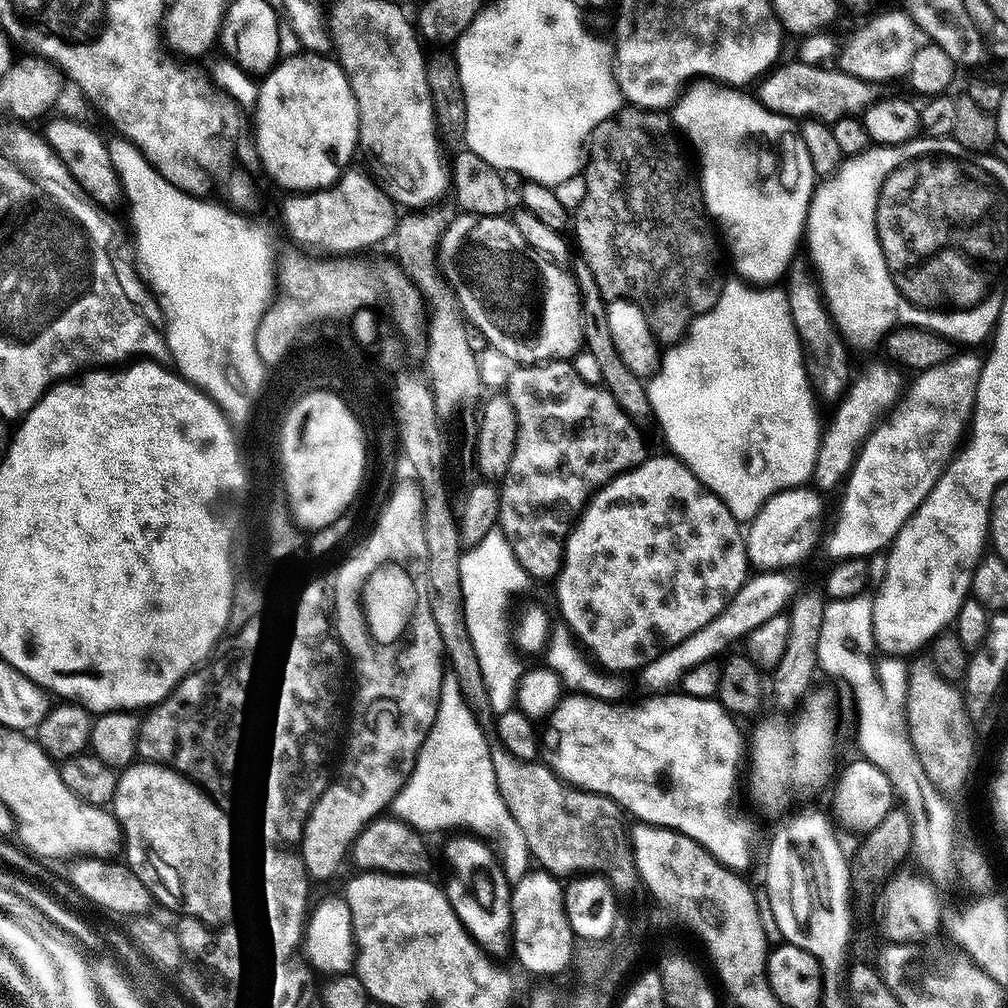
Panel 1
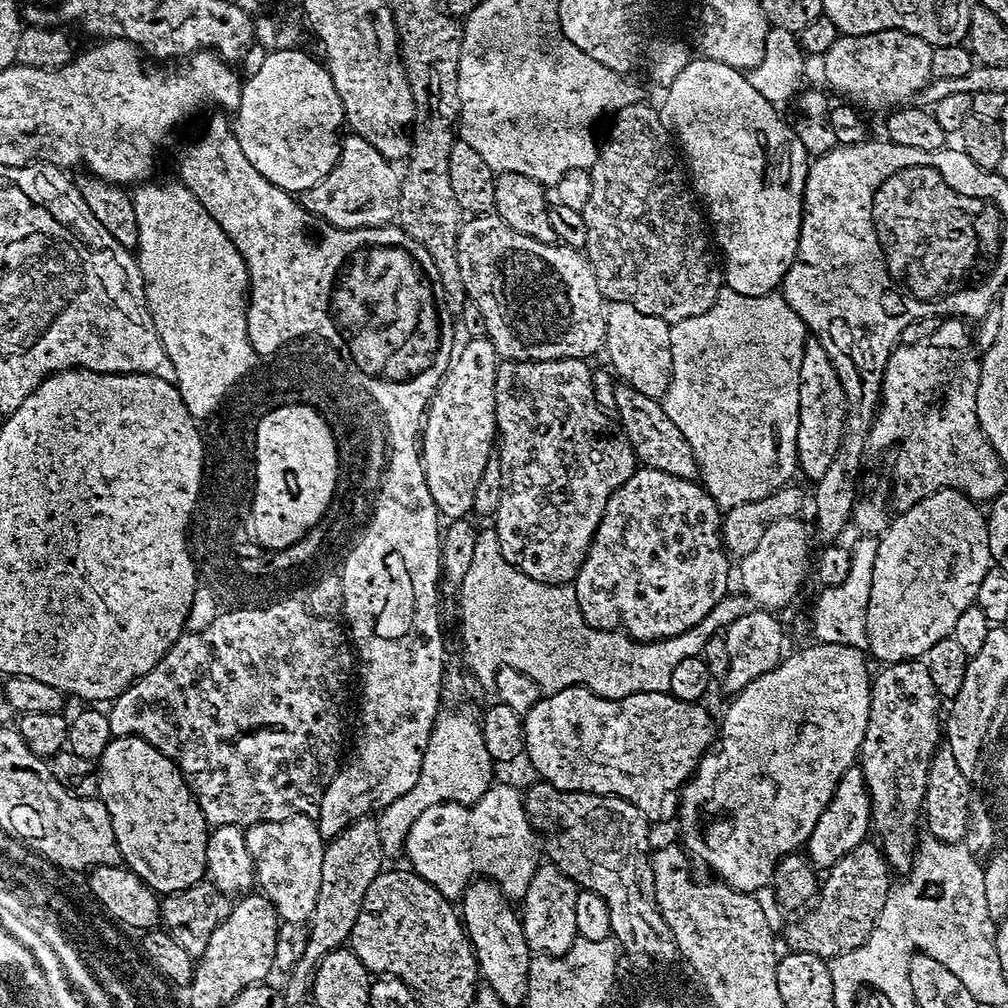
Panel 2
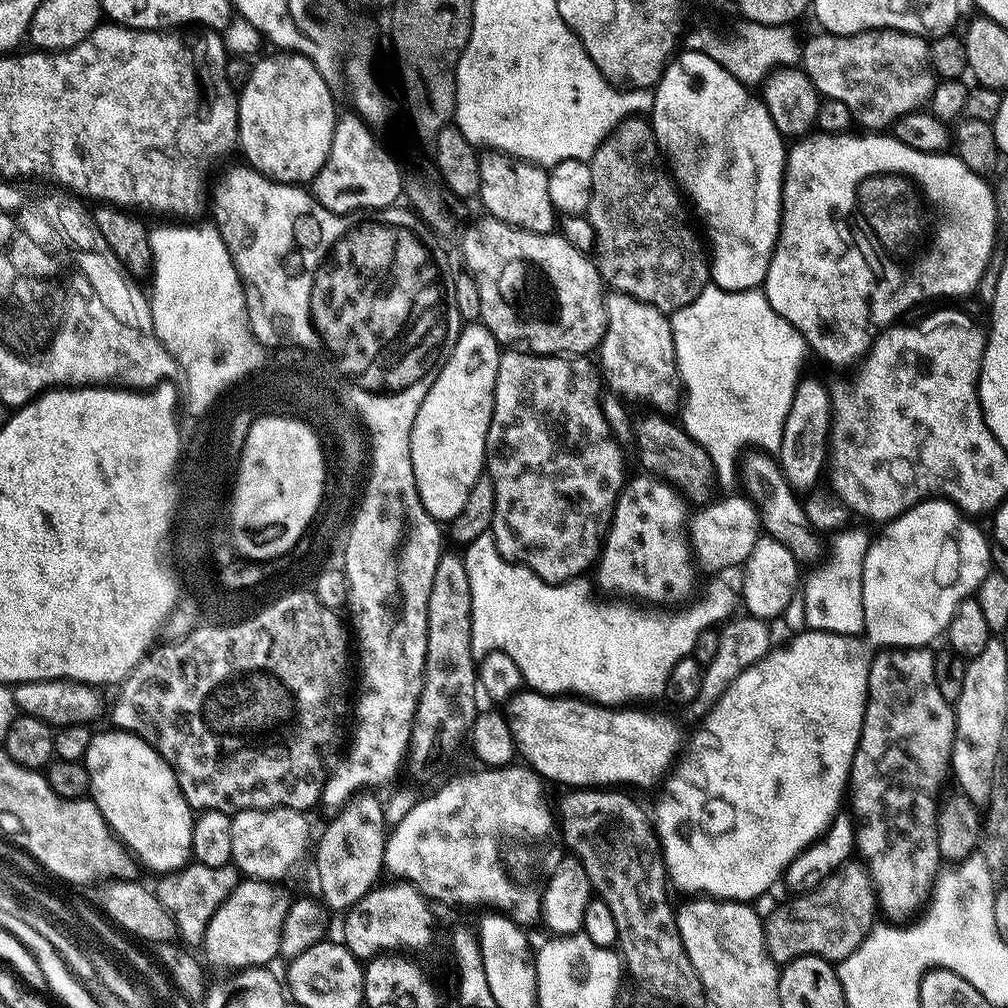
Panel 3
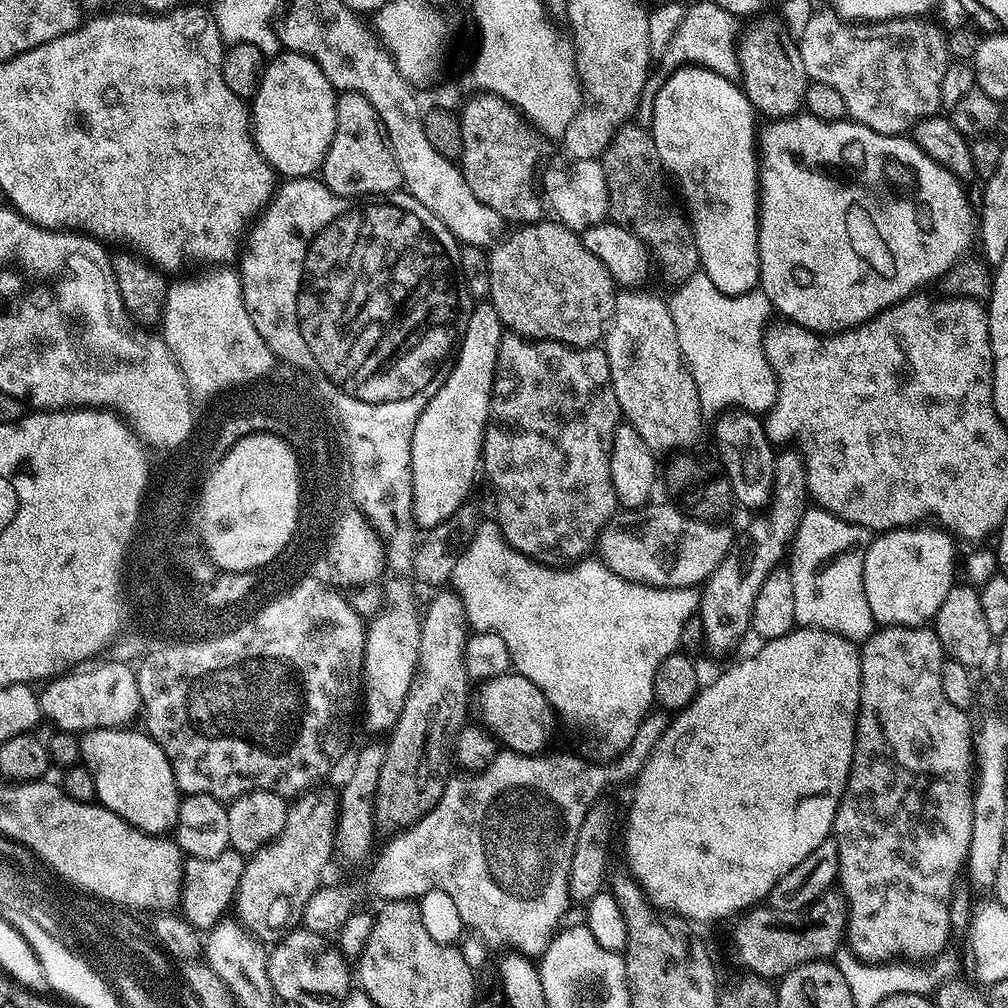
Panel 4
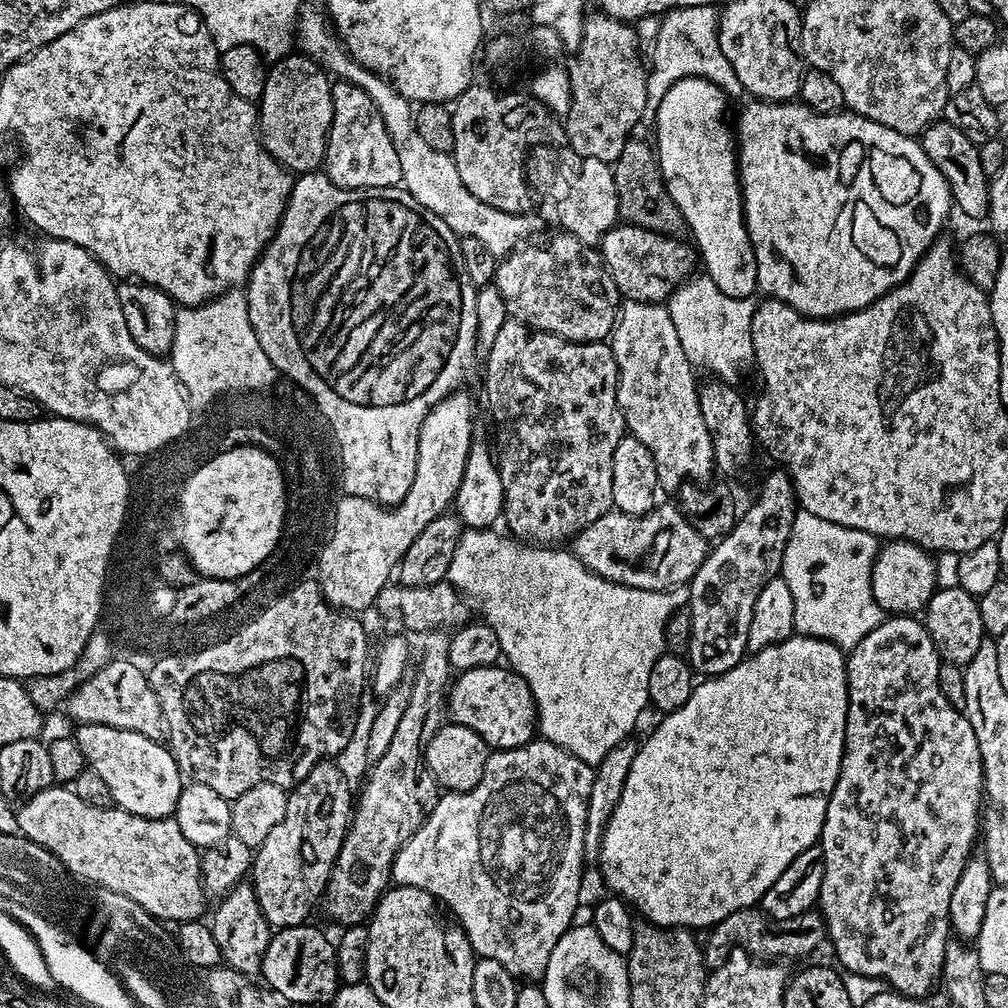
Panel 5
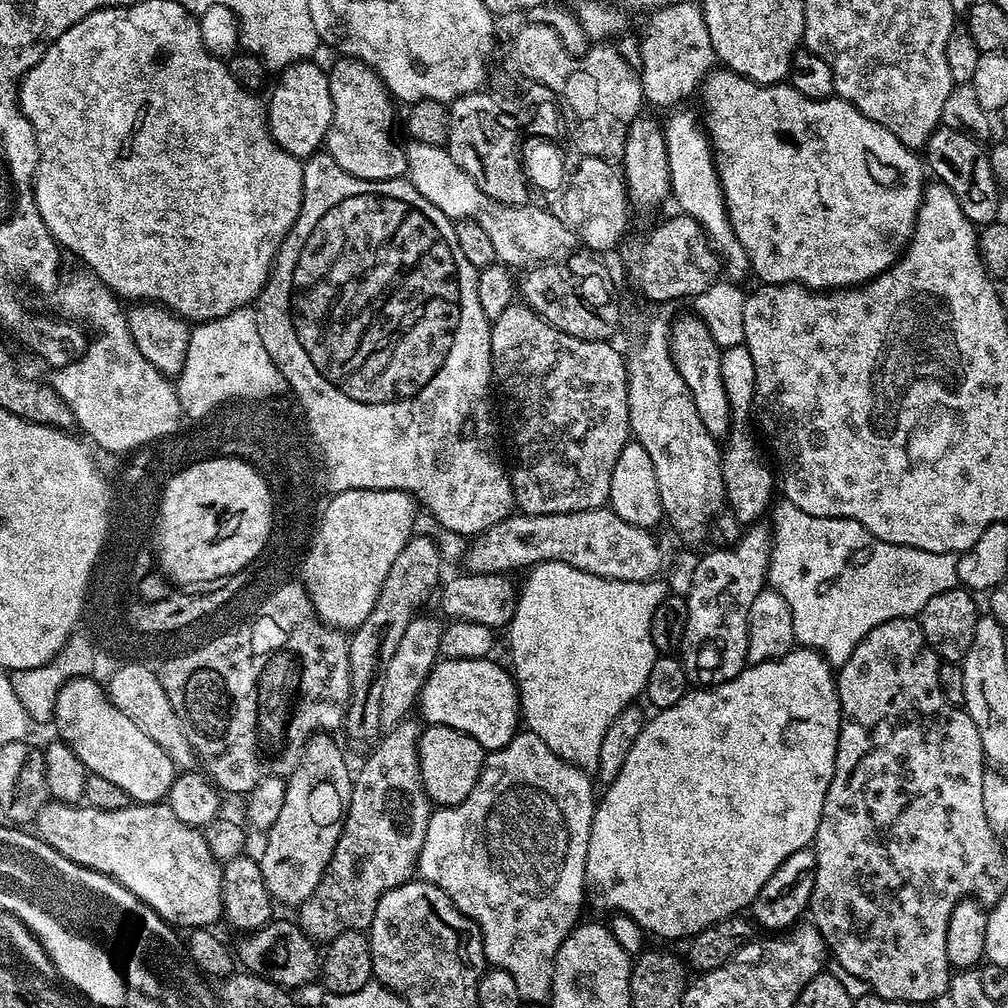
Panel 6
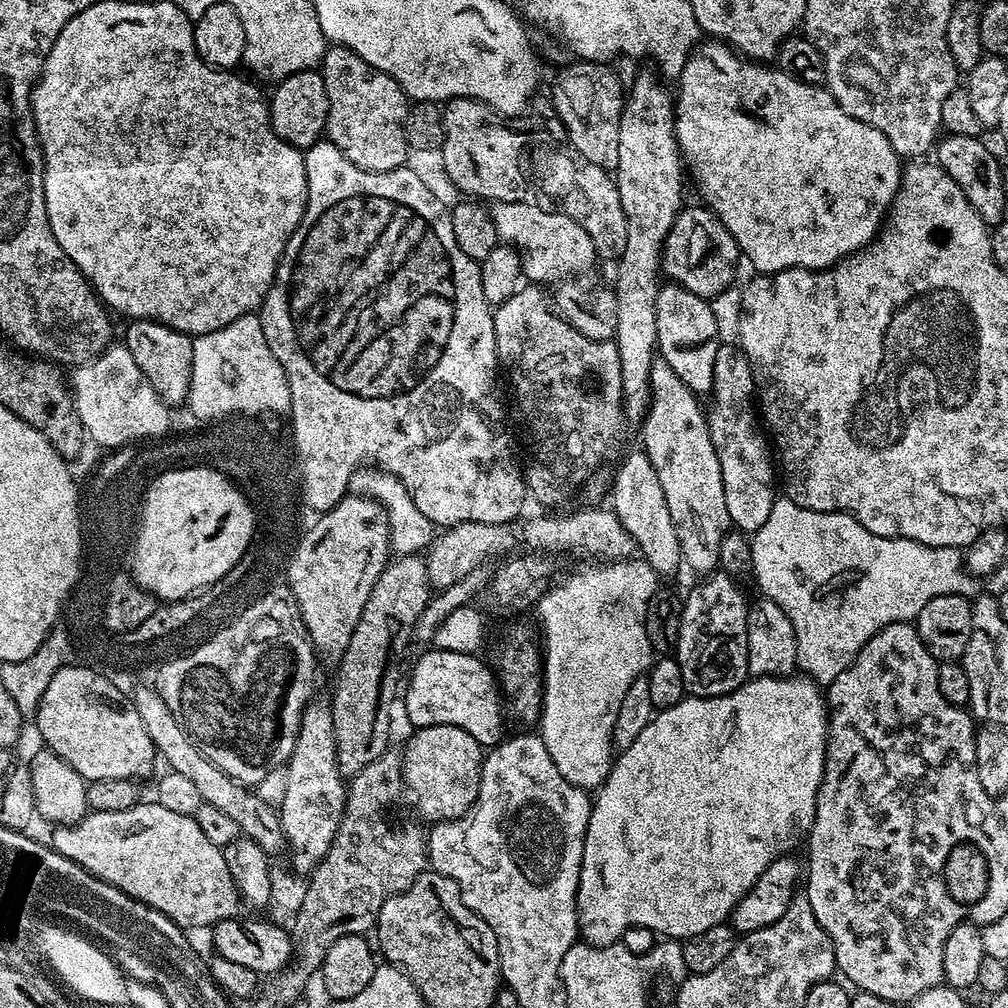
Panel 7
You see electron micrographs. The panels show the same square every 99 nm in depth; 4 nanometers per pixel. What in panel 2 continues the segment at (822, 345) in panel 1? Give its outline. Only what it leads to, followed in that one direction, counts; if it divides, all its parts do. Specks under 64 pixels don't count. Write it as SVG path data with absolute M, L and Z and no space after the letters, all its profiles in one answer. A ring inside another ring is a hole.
M808 338L802 350L802 366L798 370L798 426L796 430L796 468L805 481L822 478L842 442L845 417L844 387L836 373L830 354L822 350L820 341Z

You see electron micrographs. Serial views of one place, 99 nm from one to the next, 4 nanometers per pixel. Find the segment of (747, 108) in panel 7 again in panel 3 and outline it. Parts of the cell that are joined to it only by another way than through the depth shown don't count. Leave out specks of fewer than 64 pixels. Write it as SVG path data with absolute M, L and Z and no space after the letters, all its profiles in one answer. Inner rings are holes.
M817 131L815 134L805 135L803 138L797 139L796 144L787 149L786 159L784 162L784 189L782 190L782 198L780 199L780 233L776 239L776 248L772 252L770 258L770 266L768 273L762 285L762 291L765 298L770 302L770 306L774 306L774 310L778 310L778 314L782 314L782 318L786 318L786 322L790 322L790 326L794 326L804 339L805 345L809 349L812 348L825 360L828 364L852 364L863 357L868 351L881 331L889 326L895 325L901 319L903 312L911 310L915 304L923 302L927 296L972 296L977 291L979 279L982 278L982 272L986 269L987 260L990 258L994 247L997 245L996 232L998 233L998 225L996 221L995 196L993 193L993 185L989 183L985 177L977 174L974 170L970 170L966 166L966 162L959 160L955 154L941 154L939 152L919 152L910 146L906 146L902 142L898 142L896 137L891 134L860 134L864 136L852 136L853 134L837 134L834 132Z

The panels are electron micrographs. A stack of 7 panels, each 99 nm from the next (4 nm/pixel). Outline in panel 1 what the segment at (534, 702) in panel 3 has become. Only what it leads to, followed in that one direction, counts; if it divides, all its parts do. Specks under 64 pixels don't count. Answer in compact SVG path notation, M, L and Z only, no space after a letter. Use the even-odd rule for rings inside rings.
M568 694L561 698L555 710L546 718L548 729L542 732L542 760L547 764L565 784L571 784L573 788L581 788L584 792L593 792L599 796L608 796L613 802L619 804L621 809L629 817L635 818L642 824L653 824L659 828L674 828L676 831L694 838L711 856L725 864L733 872L743 873L744 867L752 860L752 832L744 820L732 820L732 795L736 792L736 771L741 771L742 757L746 752L746 740L740 737L740 728L731 712L727 712L720 701L713 698L694 698L683 694L652 694L649 700L641 704L624 704L625 702L613 702L600 700L596 696L583 694Z

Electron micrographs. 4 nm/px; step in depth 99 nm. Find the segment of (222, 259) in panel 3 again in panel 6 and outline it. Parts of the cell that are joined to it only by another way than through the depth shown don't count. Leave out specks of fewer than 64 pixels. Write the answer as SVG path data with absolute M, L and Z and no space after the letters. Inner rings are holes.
M251 307L239 308L217 320L196 324L191 329L186 362L175 385L181 409L189 408L194 414L199 414L219 396L238 393L256 399L276 398L280 396L280 388L284 387L284 375L277 370L270 354L266 354L266 346L262 346L256 314Z

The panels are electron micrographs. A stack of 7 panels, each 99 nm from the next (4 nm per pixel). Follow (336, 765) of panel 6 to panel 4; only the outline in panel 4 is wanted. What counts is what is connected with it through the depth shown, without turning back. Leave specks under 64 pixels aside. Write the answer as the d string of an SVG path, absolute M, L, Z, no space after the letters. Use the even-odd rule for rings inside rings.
M310 792L301 795L288 809L287 822L281 835L249 857L244 865L234 901L235 917L243 928L264 944L279 943L302 917L303 908L313 892L323 883L322 878L330 858L334 856L334 828L336 810L328 801Z

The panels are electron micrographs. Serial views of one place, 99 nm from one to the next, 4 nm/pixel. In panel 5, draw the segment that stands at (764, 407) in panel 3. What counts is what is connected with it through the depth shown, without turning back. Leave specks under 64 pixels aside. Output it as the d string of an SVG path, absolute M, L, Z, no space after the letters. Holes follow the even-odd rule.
M696 274L684 281L666 301L670 322L678 330L678 342L693 364L712 371L713 377L725 382L735 381L740 367L753 359L752 315L756 304L751 299L730 298L718 290L707 274Z

